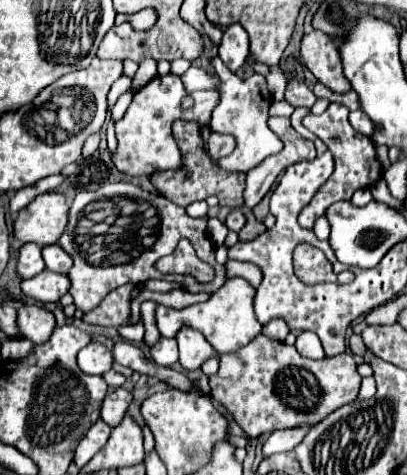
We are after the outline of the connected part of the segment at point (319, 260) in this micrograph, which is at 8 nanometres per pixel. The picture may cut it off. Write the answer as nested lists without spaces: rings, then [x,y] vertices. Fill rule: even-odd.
[[[299,243],[295,247],[293,265],[295,275],[299,275],[303,283],[351,283],[353,279],[351,271],[335,273],[325,253],[309,243]]]

